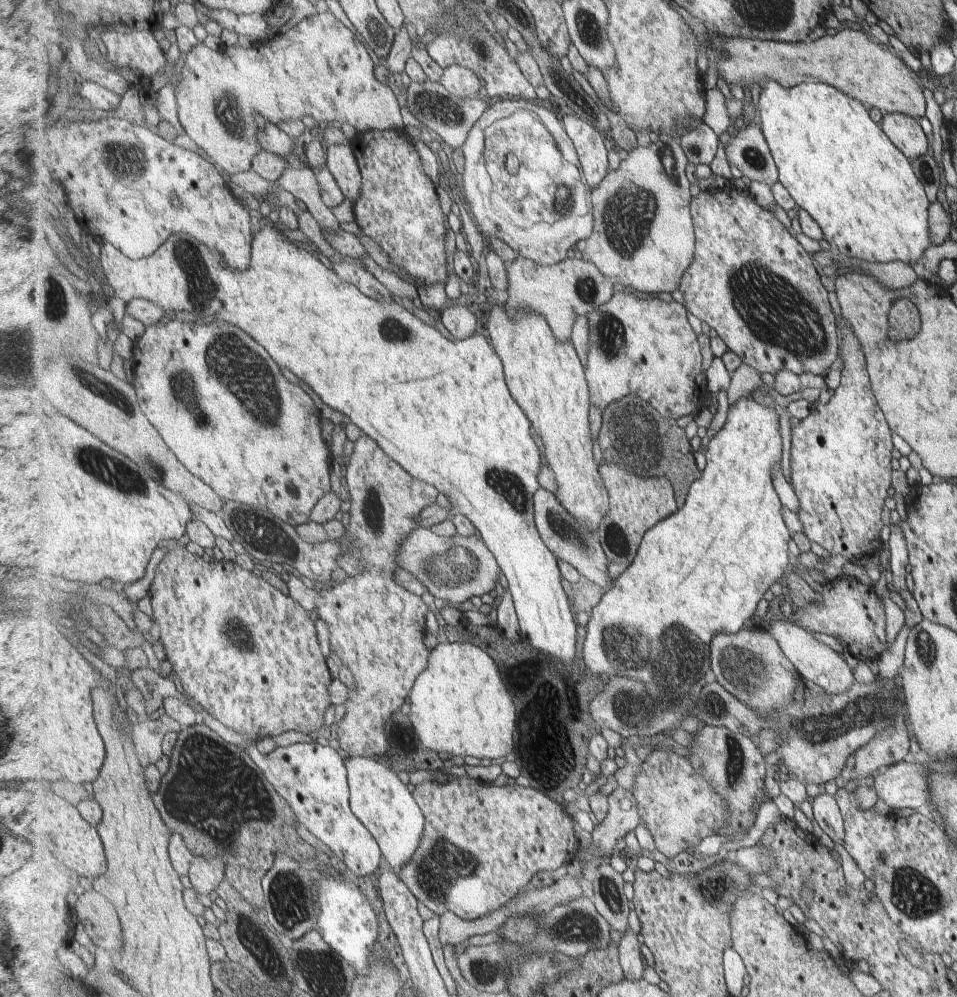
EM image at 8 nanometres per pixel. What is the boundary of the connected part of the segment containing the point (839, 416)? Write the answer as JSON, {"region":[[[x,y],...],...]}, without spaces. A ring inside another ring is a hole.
{"region":[[[842,319],[840,324],[845,363],[841,385],[835,390],[829,403],[814,403],[810,415],[794,428],[792,451],[788,453],[788,457],[791,460],[793,485],[802,504],[798,516],[804,525],[803,532],[812,542],[826,548],[831,555],[846,556],[852,563],[859,563],[864,558],[876,554],[879,556],[882,545],[886,543],[887,529],[884,526],[883,510],[892,474],[892,442],[890,426],[886,424],[887,416],[880,410],[862,342],[848,320]]]}

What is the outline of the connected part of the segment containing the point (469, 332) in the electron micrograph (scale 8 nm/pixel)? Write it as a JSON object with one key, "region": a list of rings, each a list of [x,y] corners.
{"region":[[[465,301],[459,306],[448,307],[441,314],[441,322],[448,328],[450,332],[458,340],[468,340],[472,338],[480,327],[480,319],[478,314],[474,314]]]}

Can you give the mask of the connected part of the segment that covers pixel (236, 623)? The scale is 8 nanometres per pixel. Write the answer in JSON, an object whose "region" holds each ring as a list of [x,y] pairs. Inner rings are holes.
{"region":[[[187,549],[172,550],[165,555],[159,564],[157,577],[148,592],[148,596],[153,606],[153,620],[161,625],[163,631],[162,642],[167,649],[167,661],[173,666],[173,676],[178,680],[181,690],[200,703],[213,717],[230,729],[250,736],[254,740],[282,735],[289,731],[299,731],[309,735],[319,732],[325,726],[324,718],[326,718],[326,714],[324,712],[334,706],[330,702],[332,674],[330,674],[326,656],[320,648],[318,630],[316,630],[316,614],[305,609],[298,600],[294,600],[292,596],[281,592],[278,587],[270,584],[266,578],[256,576],[254,572],[242,568],[236,561],[212,560],[208,562],[203,555],[198,556],[198,554],[193,554]]]}

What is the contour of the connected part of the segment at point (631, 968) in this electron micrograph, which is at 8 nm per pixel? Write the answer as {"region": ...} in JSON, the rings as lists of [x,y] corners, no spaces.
{"region":[[[629,929],[622,935],[618,952],[620,952],[620,964],[625,971],[626,979],[643,980],[648,965],[642,955],[642,942],[638,940],[638,934],[634,930]]]}

